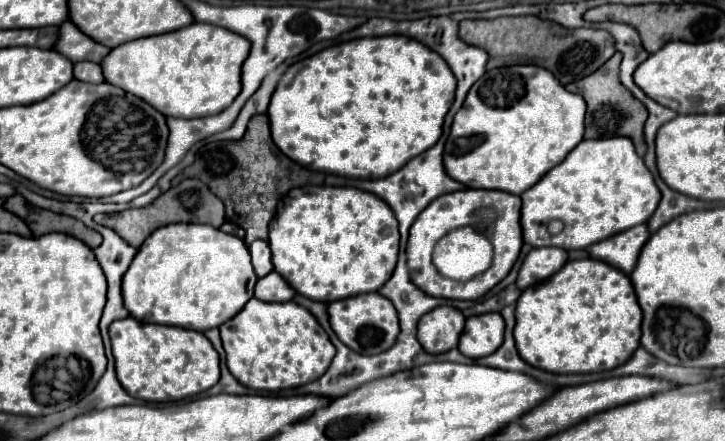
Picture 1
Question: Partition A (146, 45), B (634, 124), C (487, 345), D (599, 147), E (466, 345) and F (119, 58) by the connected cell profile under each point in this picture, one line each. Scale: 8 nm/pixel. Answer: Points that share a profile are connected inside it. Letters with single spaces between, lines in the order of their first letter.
A F
B
C E
D

